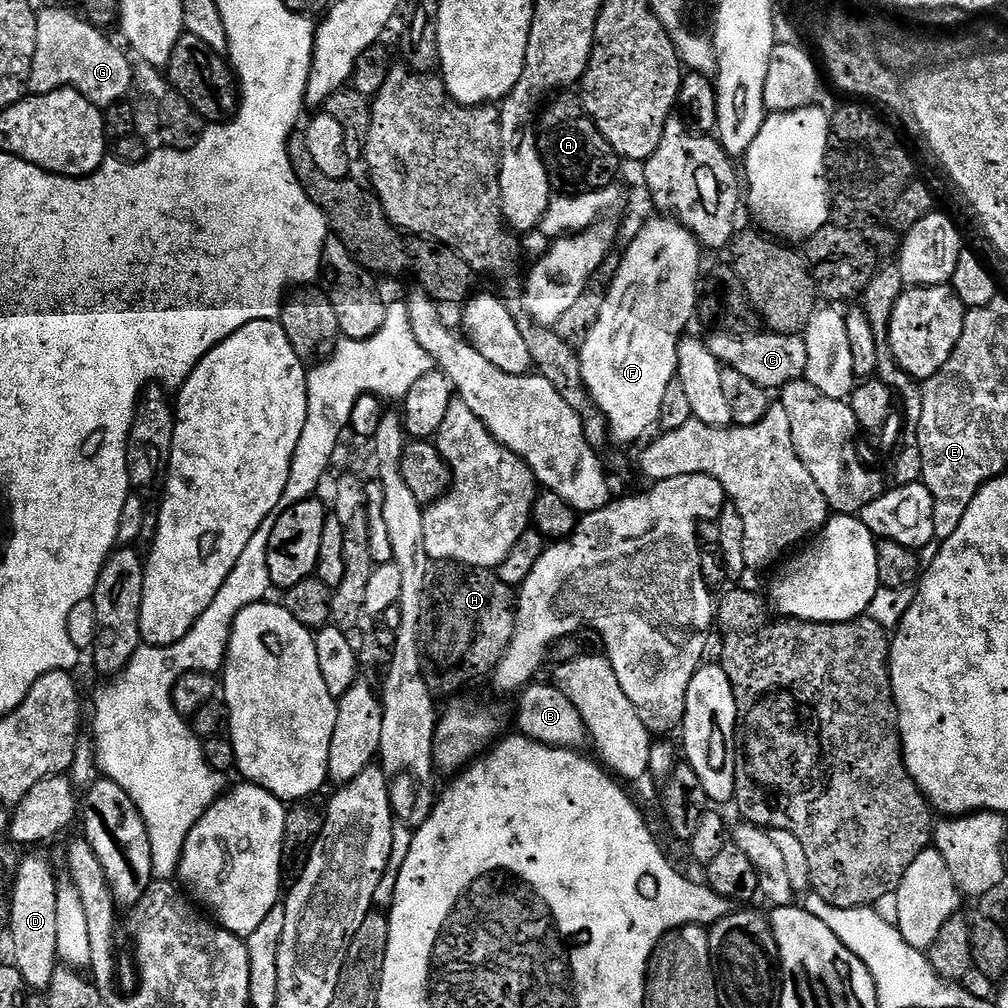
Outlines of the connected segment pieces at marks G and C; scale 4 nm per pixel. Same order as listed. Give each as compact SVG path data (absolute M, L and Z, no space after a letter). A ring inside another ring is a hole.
M48 8L37 15L36 29L38 46L34 50L28 83L31 95L45 96L59 88L73 88L91 104L105 110L133 91L129 53L107 40L105 33L83 15L75 16L64 8Z
M716 332L712 336L707 341L707 346L716 360L727 368L738 370L760 388L778 390L790 381L804 376L806 354L804 341L799 335L759 332L755 336L737 337Z

